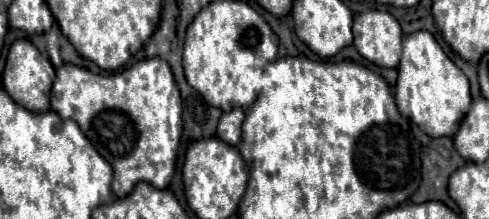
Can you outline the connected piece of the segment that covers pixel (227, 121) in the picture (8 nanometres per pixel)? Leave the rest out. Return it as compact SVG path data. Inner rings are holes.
M236 106L230 112L224 112L218 122L218 138L236 146L240 142L240 126L244 122L244 108Z

